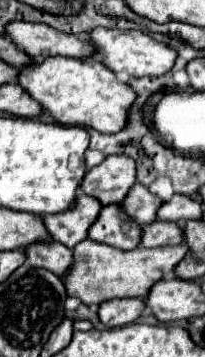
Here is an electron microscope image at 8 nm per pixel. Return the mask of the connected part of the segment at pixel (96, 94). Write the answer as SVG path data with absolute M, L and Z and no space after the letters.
M43 58L27 68L21 68L19 84L59 122L95 128L103 134L119 132L127 126L129 110L137 100L135 90L123 84L97 58Z

